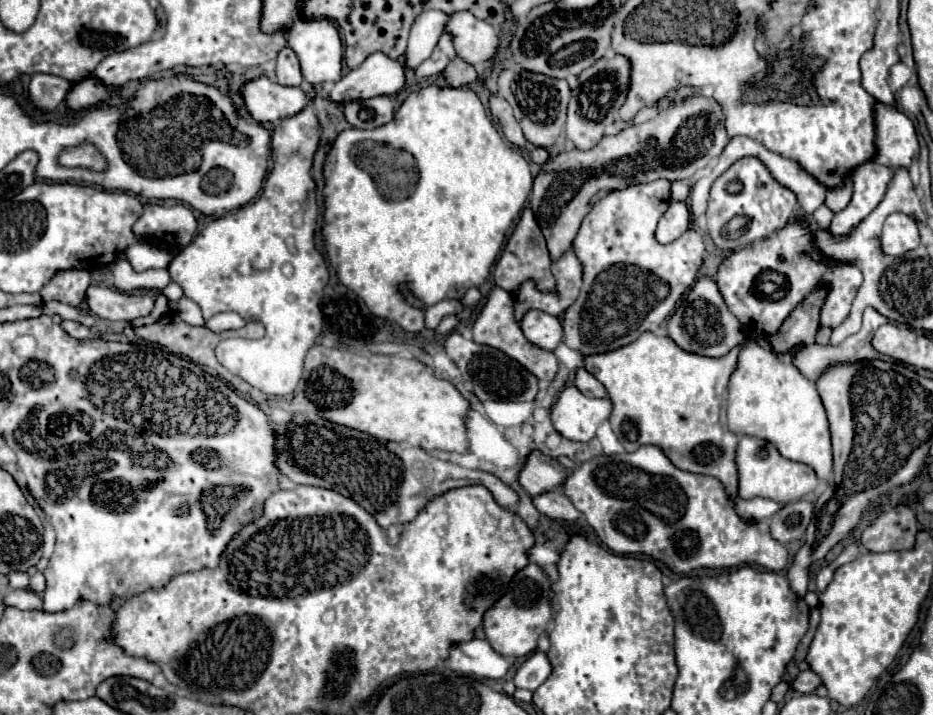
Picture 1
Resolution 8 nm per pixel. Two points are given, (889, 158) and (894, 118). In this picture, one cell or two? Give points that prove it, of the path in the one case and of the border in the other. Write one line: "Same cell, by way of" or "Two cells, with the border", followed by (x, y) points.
Same cell, by way of (883, 132)

